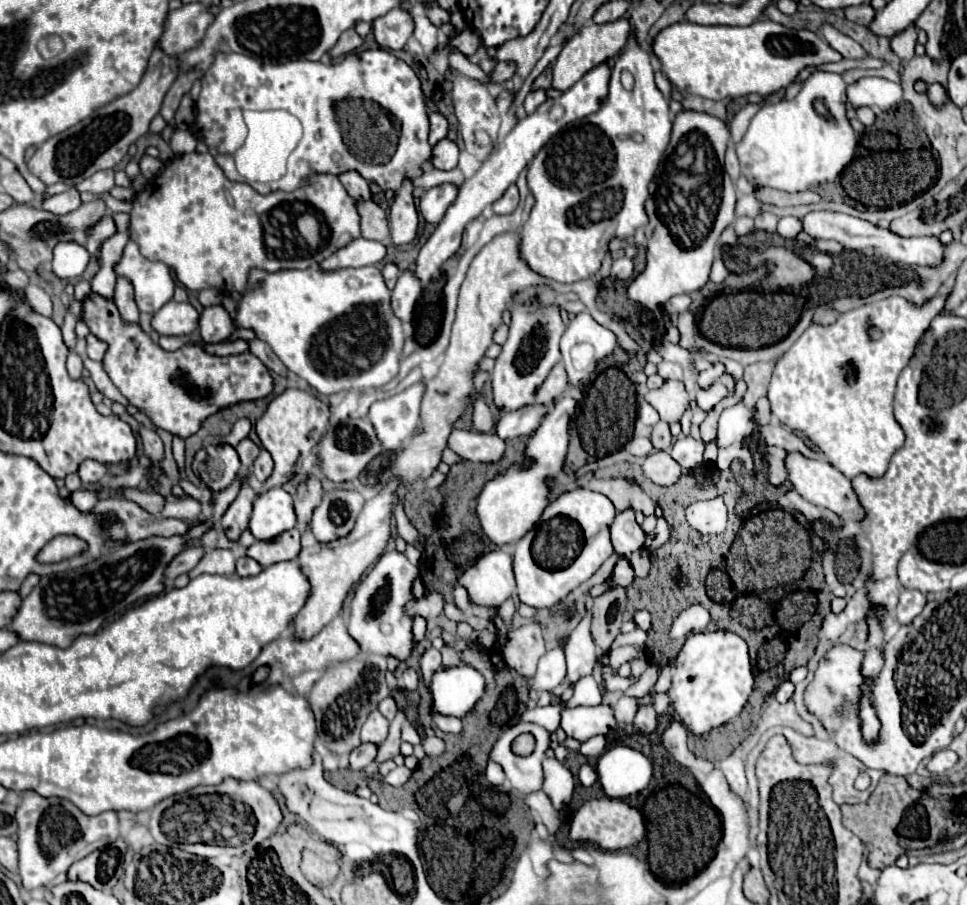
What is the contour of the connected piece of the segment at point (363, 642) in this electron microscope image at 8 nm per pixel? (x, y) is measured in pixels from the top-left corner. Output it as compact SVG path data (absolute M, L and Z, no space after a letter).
M393 549L385 551L373 571L359 583L353 597L353 611L347 631L355 641L359 641L363 653L395 655L397 659L407 659L413 649L411 617L405 615L403 605L411 599L411 583L419 575L419 569L409 563L405 553Z

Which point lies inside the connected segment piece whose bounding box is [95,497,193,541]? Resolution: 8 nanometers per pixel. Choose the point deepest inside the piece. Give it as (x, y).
(133, 523)

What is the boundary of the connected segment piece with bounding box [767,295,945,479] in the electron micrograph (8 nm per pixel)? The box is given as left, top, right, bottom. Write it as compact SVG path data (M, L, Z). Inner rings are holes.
M945 295L919 307L903 297L887 297L843 313L833 325L811 325L775 365L767 393L773 415L803 431L847 479L861 473L871 479L883 477L891 455L905 441L893 417L897 377L913 357L923 331L941 313L943 301ZM869 325L877 325L879 339L867 335Z

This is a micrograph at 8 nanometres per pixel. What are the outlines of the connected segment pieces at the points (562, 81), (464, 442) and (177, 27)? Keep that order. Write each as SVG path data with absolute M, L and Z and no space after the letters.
M613 21L613 23L589 23L579 27L573 37L563 45L563 51L559 53L557 61L553 63L553 89L567 91L571 85L575 85L589 69L595 65L615 57L627 43L629 37L629 21Z
M451 429L449 449L467 461L499 461L505 453L505 445L499 437L465 429Z
M189 3L181 9L169 11L157 47L165 55L179 55L187 49L193 49L203 39L211 21L213 15L207 13L205 3Z

